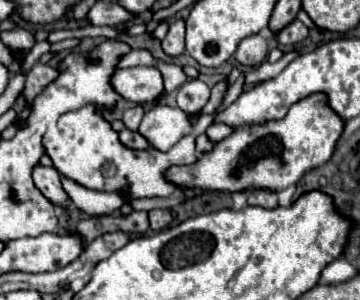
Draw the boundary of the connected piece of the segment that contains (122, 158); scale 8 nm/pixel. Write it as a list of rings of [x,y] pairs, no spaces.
[[[86,105],[78,111],[68,111],[60,117],[56,131],[48,131],[44,135],[44,147],[50,159],[54,161],[54,167],[74,179],[76,183],[96,189],[96,191],[128,191],[130,199],[140,197],[168,197],[176,187],[164,179],[164,173],[170,165],[188,165],[196,161],[194,151],[194,137],[204,133],[204,129],[210,125],[210,115],[200,117],[194,125],[194,135],[186,135],[180,139],[170,151],[134,151],[120,143],[118,133],[112,131],[110,123],[94,111],[92,105]]]

